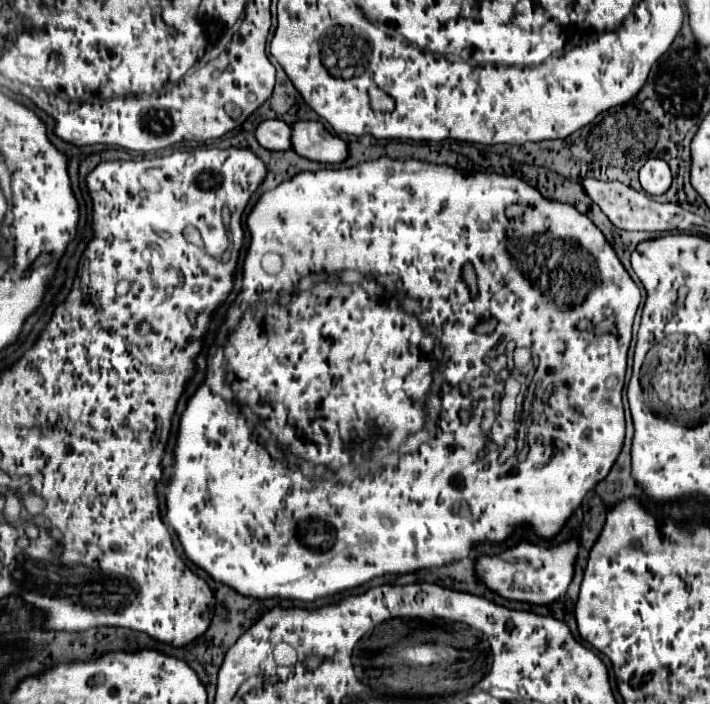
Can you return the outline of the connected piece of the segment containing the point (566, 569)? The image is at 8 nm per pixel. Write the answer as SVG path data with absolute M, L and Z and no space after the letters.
M576 538L560 544L558 548L522 540L514 548L502 552L500 556L478 558L476 574L484 578L488 588L496 590L500 596L504 596L508 600L530 602L530 604L548 604L566 594L566 588L572 582L576 556L578 556Z

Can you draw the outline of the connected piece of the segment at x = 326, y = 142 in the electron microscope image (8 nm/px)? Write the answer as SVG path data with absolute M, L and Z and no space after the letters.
M298 120L292 126L292 150L308 160L338 164L348 156L348 146L338 136L330 134L320 122Z

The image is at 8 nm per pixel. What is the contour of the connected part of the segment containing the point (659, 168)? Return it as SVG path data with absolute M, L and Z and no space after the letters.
M648 158L640 168L640 184L652 196L664 194L672 184L670 166L662 158Z

